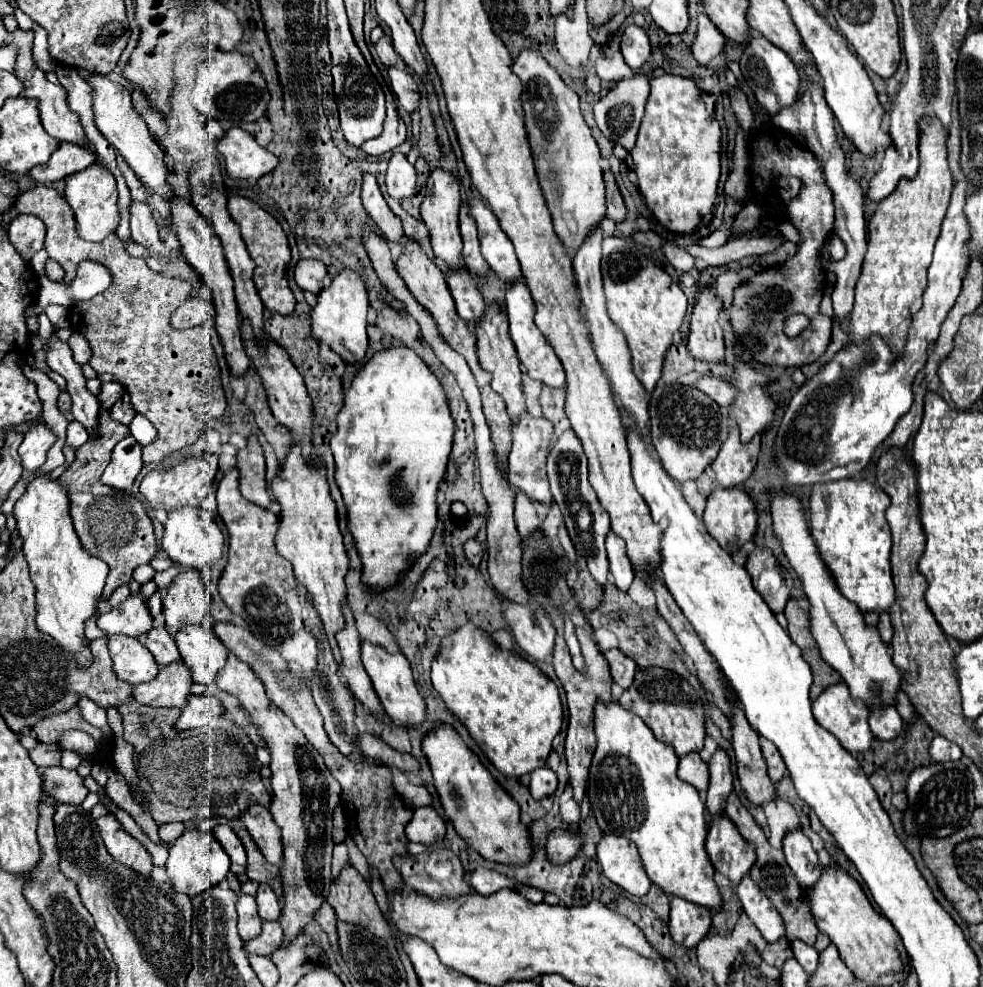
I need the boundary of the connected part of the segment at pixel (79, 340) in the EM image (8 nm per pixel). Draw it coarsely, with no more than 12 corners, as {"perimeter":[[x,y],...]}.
{"perimeter":[[79,332],[70,337],[73,359],[85,365],[91,359],[87,339]]}

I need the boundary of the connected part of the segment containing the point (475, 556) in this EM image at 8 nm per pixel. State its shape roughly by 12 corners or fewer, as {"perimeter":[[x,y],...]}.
{"perimeter":[[475,539],[465,543],[465,555],[479,567],[483,547]]}

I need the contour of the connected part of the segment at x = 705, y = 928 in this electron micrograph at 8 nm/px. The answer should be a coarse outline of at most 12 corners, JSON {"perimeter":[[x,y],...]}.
{"perimeter":[[671,899],[669,935],[693,949],[711,929],[709,909]]}

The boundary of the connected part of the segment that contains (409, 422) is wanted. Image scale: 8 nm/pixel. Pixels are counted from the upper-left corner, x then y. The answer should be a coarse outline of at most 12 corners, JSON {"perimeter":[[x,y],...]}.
{"perimeter":[[407,347],[353,379],[331,439],[363,563],[429,547],[455,423]]}

